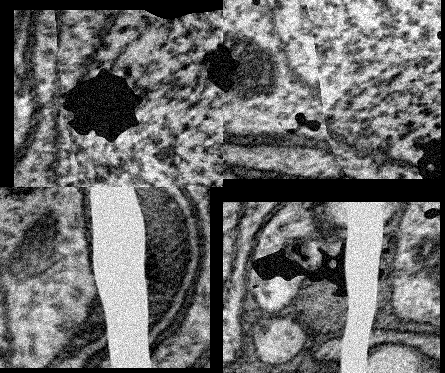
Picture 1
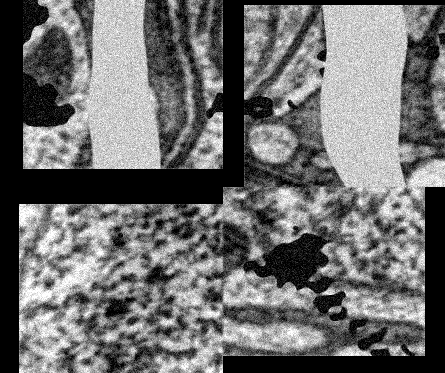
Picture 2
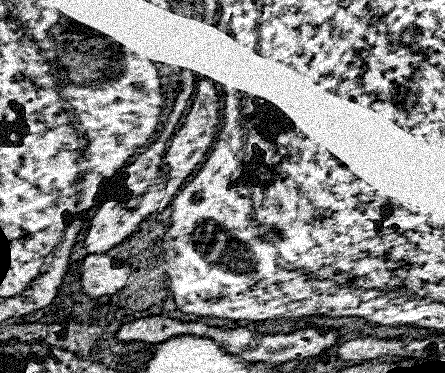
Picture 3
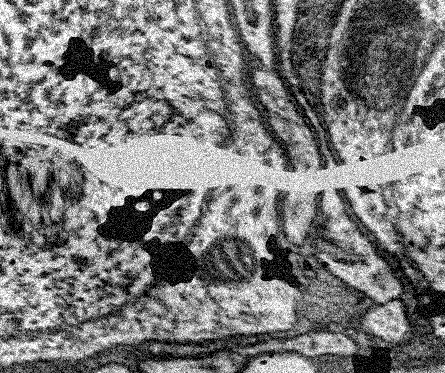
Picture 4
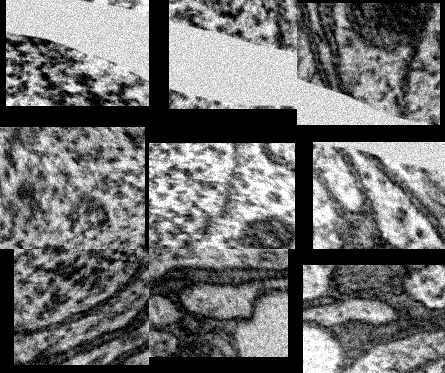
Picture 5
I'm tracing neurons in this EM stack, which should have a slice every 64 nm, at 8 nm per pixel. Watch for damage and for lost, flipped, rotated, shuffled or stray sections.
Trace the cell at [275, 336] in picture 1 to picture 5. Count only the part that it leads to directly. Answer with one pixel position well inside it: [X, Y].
[434, 286]

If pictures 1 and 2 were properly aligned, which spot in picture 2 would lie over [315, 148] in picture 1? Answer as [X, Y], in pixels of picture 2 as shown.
[308, 321]

